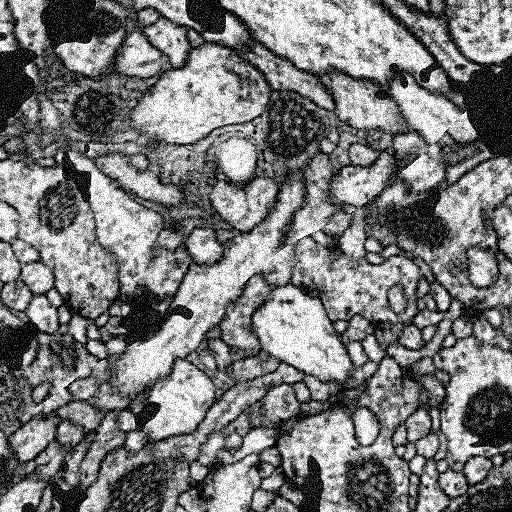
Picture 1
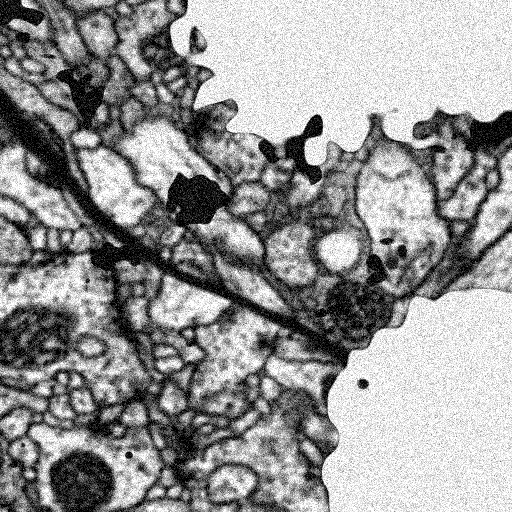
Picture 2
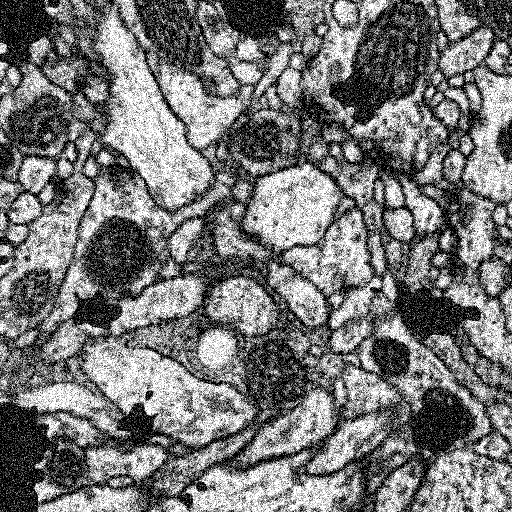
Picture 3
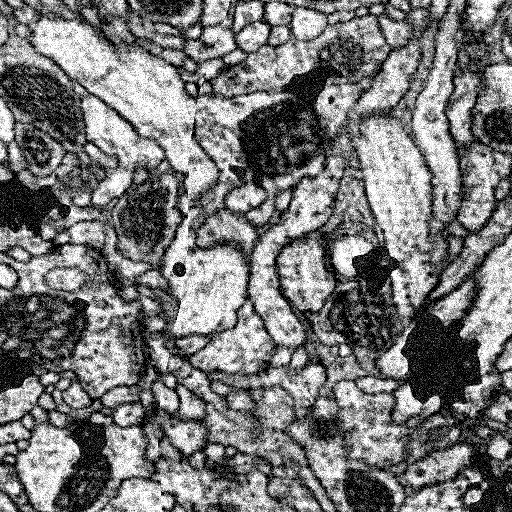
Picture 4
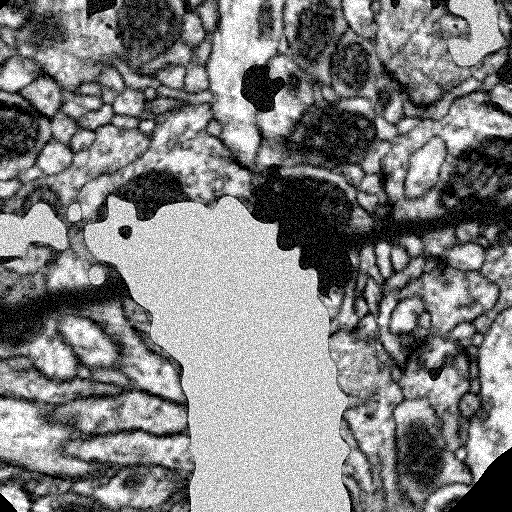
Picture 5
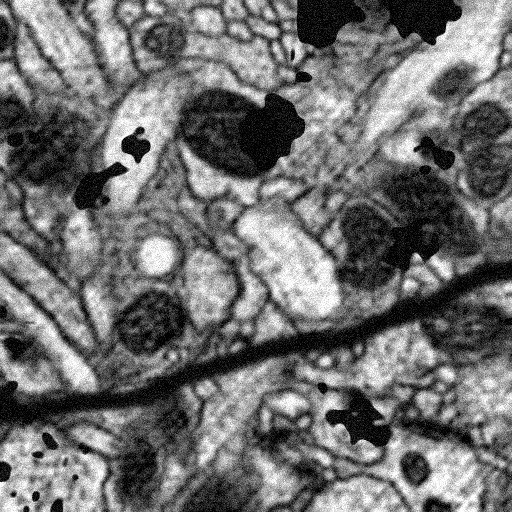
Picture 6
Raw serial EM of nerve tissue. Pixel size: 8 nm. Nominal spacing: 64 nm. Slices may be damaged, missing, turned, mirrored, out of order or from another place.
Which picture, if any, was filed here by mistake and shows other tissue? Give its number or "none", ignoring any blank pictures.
none

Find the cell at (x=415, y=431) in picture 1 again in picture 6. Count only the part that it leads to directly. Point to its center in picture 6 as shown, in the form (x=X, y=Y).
(x=428, y=403)

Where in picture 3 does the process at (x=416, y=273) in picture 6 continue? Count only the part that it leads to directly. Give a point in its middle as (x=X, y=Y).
(x=289, y=87)

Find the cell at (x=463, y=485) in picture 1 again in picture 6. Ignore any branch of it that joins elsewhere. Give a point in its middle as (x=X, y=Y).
(x=499, y=387)

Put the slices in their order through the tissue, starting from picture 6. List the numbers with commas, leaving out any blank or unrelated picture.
6, 5, 4, 3, 2, 1

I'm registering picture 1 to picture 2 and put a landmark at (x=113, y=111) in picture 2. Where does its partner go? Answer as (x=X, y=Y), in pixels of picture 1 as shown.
(x=98, y=420)

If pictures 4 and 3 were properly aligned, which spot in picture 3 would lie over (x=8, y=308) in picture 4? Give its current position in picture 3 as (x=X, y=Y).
(x=376, y=27)

